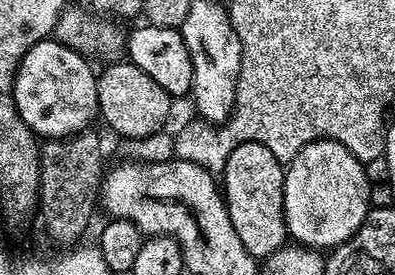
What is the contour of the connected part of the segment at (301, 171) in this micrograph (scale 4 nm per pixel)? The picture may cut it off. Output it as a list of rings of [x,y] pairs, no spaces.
[[[318,139],[300,149],[285,168],[283,181],[283,217],[289,238],[309,249],[333,249],[347,243],[372,207],[366,171],[351,151],[331,139]]]

